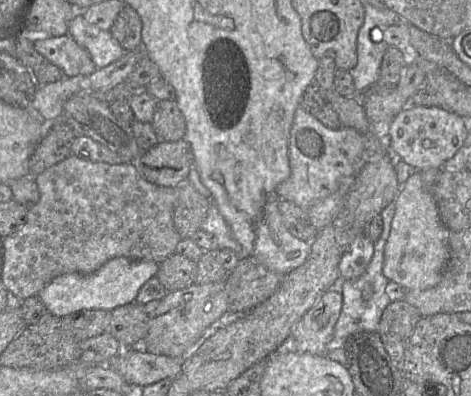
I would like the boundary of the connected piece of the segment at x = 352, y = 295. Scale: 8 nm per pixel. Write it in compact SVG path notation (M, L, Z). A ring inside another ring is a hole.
M395 201L387 205L381 212L383 219L383 230L380 237L374 242L373 257L366 271L358 278L352 280L343 280L340 286L343 302L339 318L334 328L334 340L336 346L327 352L328 358L347 367L348 359L344 348L342 347L345 339L357 332L368 331L378 332L379 322L384 309L391 303L385 288L389 280L384 276L382 269L384 263L384 249L388 240L391 223L395 214Z

